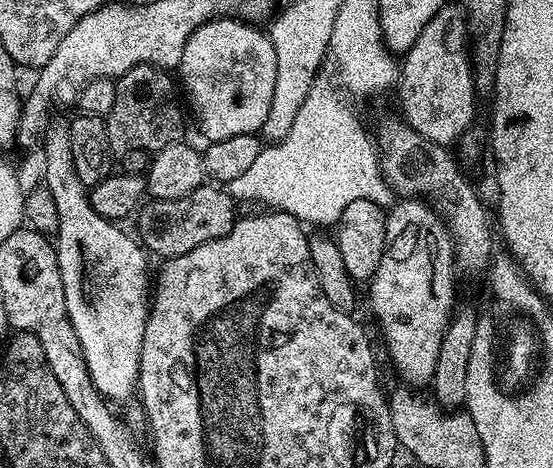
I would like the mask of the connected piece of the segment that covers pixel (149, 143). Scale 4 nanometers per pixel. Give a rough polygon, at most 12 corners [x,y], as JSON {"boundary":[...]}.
{"boundary":[[159,66],[115,79],[113,155],[185,137],[181,95]]}

